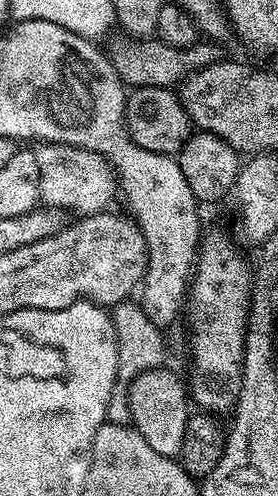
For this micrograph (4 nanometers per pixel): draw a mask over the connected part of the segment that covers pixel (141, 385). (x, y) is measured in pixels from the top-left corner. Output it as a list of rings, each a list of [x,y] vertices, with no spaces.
[[[165,369],[148,370],[128,387],[131,399],[131,425],[134,430],[139,432],[139,436],[143,436],[143,440],[147,440],[147,444],[151,444],[151,448],[155,448],[155,452],[159,452],[159,456],[177,458],[183,448],[183,432],[187,432],[191,399],[187,393],[186,383],[184,381],[177,382],[176,376]]]

